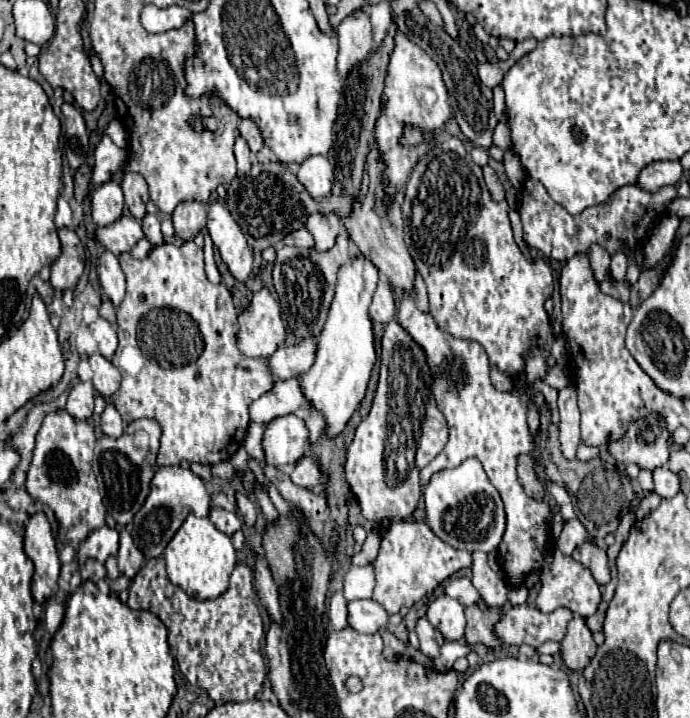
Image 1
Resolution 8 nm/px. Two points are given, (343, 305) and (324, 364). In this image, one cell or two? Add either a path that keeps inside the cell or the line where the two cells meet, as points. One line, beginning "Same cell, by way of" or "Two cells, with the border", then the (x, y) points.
Same cell, by way of (348, 327), (323, 361)

